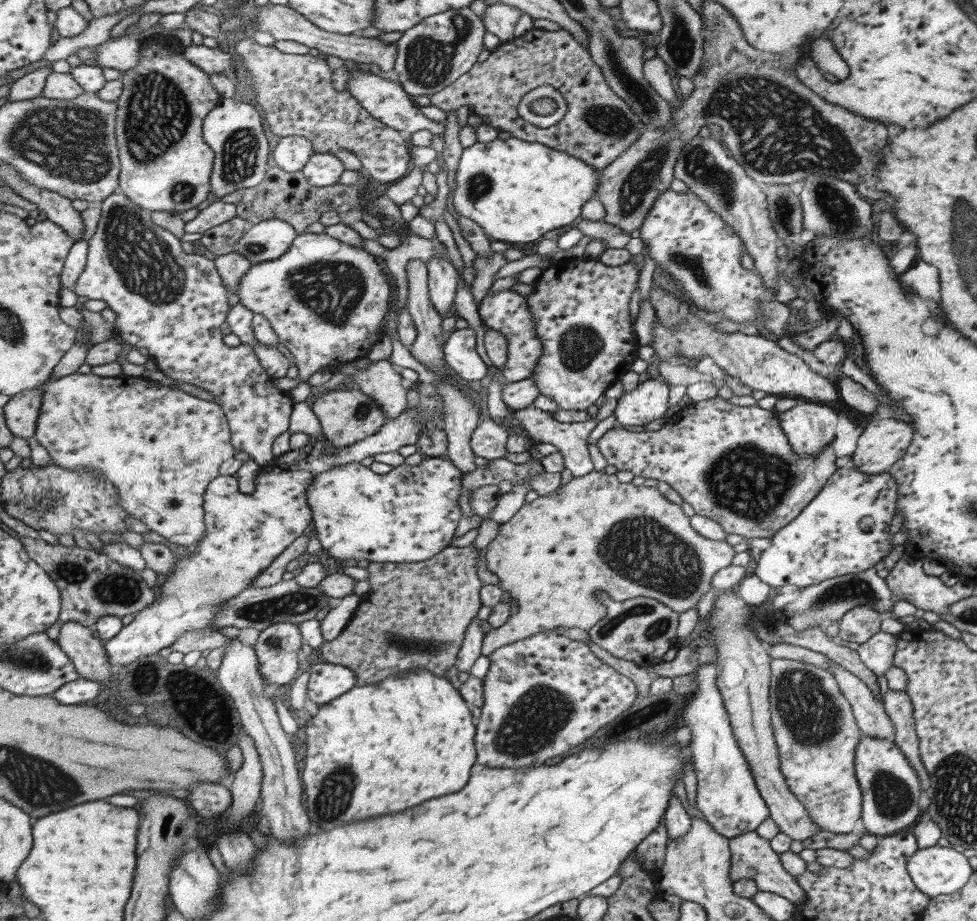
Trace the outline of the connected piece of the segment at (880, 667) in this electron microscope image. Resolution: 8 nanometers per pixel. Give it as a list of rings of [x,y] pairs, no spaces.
[[[879,631],[858,646],[856,653],[860,661],[876,676],[884,674],[892,665],[896,637],[894,634]]]

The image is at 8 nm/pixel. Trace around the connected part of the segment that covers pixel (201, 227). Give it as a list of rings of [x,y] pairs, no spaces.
[[[216,201],[198,211],[197,216],[185,223],[185,232],[188,234],[200,233],[203,235],[207,230],[214,226],[219,226],[232,218],[238,216],[237,205],[227,204],[226,202]]]

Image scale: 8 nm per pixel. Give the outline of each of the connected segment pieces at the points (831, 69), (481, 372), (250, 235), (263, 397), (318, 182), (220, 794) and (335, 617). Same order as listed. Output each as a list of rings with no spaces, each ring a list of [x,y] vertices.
[[[820,36],[810,43],[808,55],[820,72],[829,73],[839,81],[849,75],[847,64],[834,50],[832,42],[825,37]]]
[[[469,327],[453,329],[442,346],[442,358],[452,374],[462,382],[481,380],[487,372],[475,352],[475,334]]]
[[[271,217],[251,225],[243,239],[235,245],[234,251],[243,254],[255,266],[259,262],[282,258],[289,253],[299,235],[295,227],[286,220]]]
[[[113,193],[102,202],[102,217],[99,221],[96,234],[93,235],[93,238],[89,241],[87,267],[74,286],[74,292],[78,296],[107,303],[117,317],[118,321],[116,322],[115,330],[119,337],[133,349],[139,348],[139,350],[141,350],[141,348],[146,348],[149,357],[155,361],[157,369],[165,373],[167,377],[175,379],[175,381],[181,381],[181,383],[188,383],[201,387],[203,390],[215,396],[229,418],[233,443],[236,450],[247,453],[255,462],[258,462],[262,466],[270,465],[275,458],[277,458],[273,456],[273,444],[275,444],[277,436],[281,436],[283,432],[290,430],[292,414],[294,413],[294,399],[288,391],[275,386],[275,381],[278,379],[272,379],[271,376],[265,372],[265,368],[259,364],[260,358],[253,345],[241,343],[239,346],[232,347],[226,343],[225,337],[221,334],[221,326],[223,326],[223,322],[226,321],[230,313],[229,296],[227,296],[227,288],[223,285],[224,280],[218,272],[218,266],[215,264],[214,260],[209,260],[209,258],[205,258],[205,256],[199,256],[199,254],[195,253],[186,254],[185,250],[183,250],[183,246],[181,246],[181,242],[182,241],[177,238],[173,232],[169,232],[169,230],[165,230],[165,228],[161,228],[161,226],[157,226],[157,224],[153,222],[151,211],[145,210],[125,194],[119,195]]]
[[[316,152],[306,164],[303,173],[313,186],[328,187],[339,183],[346,169],[333,153]]]
[[[199,782],[188,790],[187,799],[195,813],[206,818],[215,818],[227,812],[233,804],[232,792],[221,784]]]
[[[353,593],[344,596],[339,605],[331,608],[322,620],[322,633],[325,641],[335,640],[347,628],[362,598],[363,596]]]

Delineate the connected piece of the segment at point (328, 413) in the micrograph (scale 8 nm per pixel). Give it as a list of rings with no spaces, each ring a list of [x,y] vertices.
[[[359,388],[327,392],[311,405],[323,425],[324,436],[336,446],[351,446],[374,436],[388,422],[386,412],[376,403],[376,400]]]

